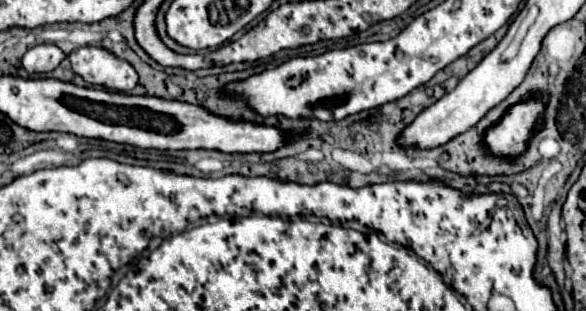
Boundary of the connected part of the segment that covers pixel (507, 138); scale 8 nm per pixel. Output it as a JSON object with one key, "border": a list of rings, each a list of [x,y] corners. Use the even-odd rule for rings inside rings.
{"border":[[[528,100],[512,106],[504,120],[486,132],[486,146],[492,154],[514,158],[524,152],[532,132],[540,126],[544,104],[540,100]]]}

